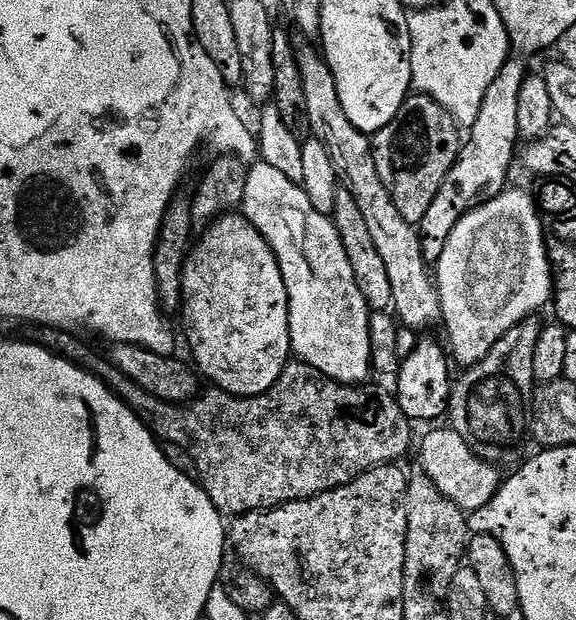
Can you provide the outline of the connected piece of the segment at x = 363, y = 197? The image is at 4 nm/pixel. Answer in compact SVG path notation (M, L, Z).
M300 47L297 55L299 57L299 69L301 70L301 83L303 83L305 89L307 124L309 128L315 131L312 132L314 139L320 140L325 146L325 150L329 150L329 158L333 158L333 166L339 176L340 185L346 191L351 192L353 198L357 198L357 207L360 208L361 215L369 226L369 234L372 235L373 243L377 246L377 254L381 254L381 259L385 262L385 271L389 274L389 282L393 286L393 312L398 323L404 329L431 328L434 324L438 325L443 319L439 290L436 281L433 279L432 269L429 267L426 258L423 257L419 233L416 225L405 222L405 218L401 218L385 182L381 182L381 174L377 174L375 149L368 133L357 130L357 126L353 126L353 122L349 122L345 110L341 110L341 98L337 94L337 82L333 78L333 70L323 59L322 51L318 47Z

